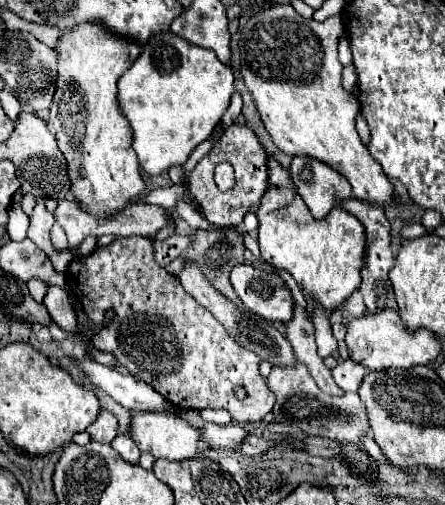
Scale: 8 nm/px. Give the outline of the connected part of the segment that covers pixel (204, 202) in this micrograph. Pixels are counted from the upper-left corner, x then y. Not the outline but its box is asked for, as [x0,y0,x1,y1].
[188,124,268,226]

